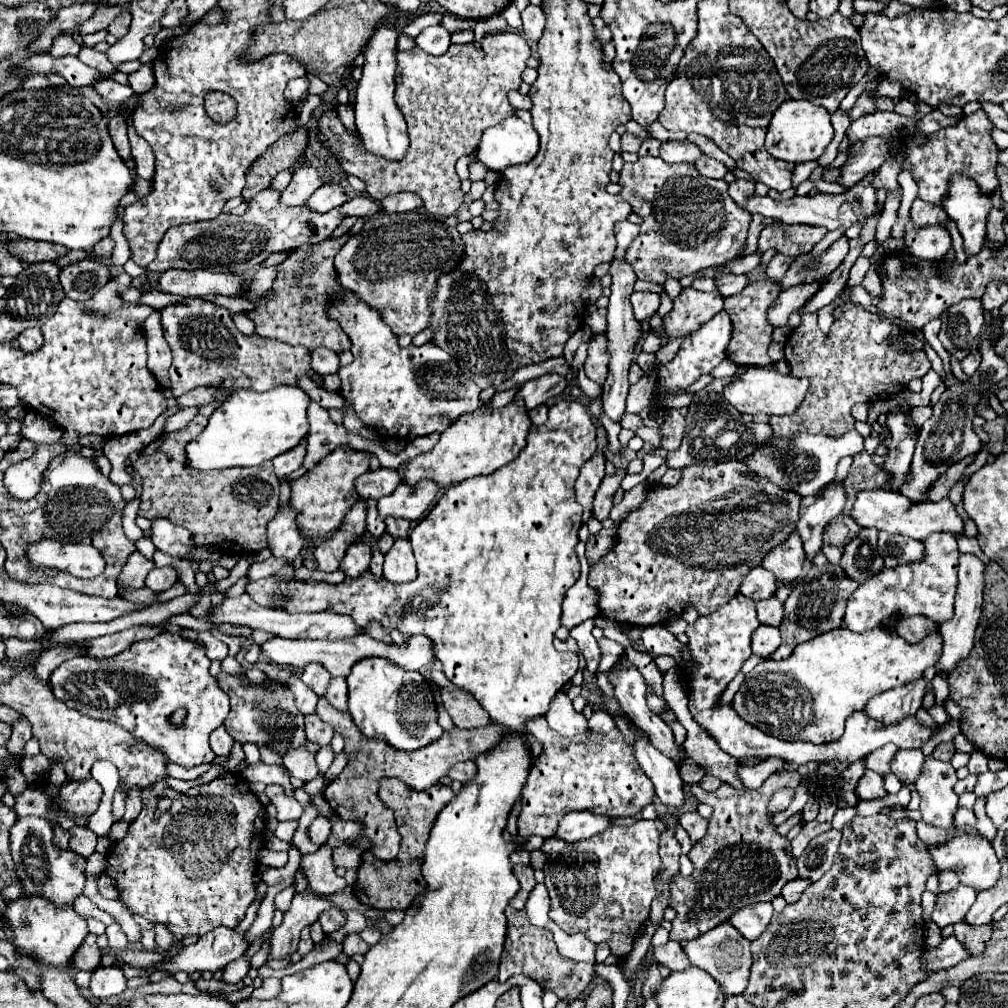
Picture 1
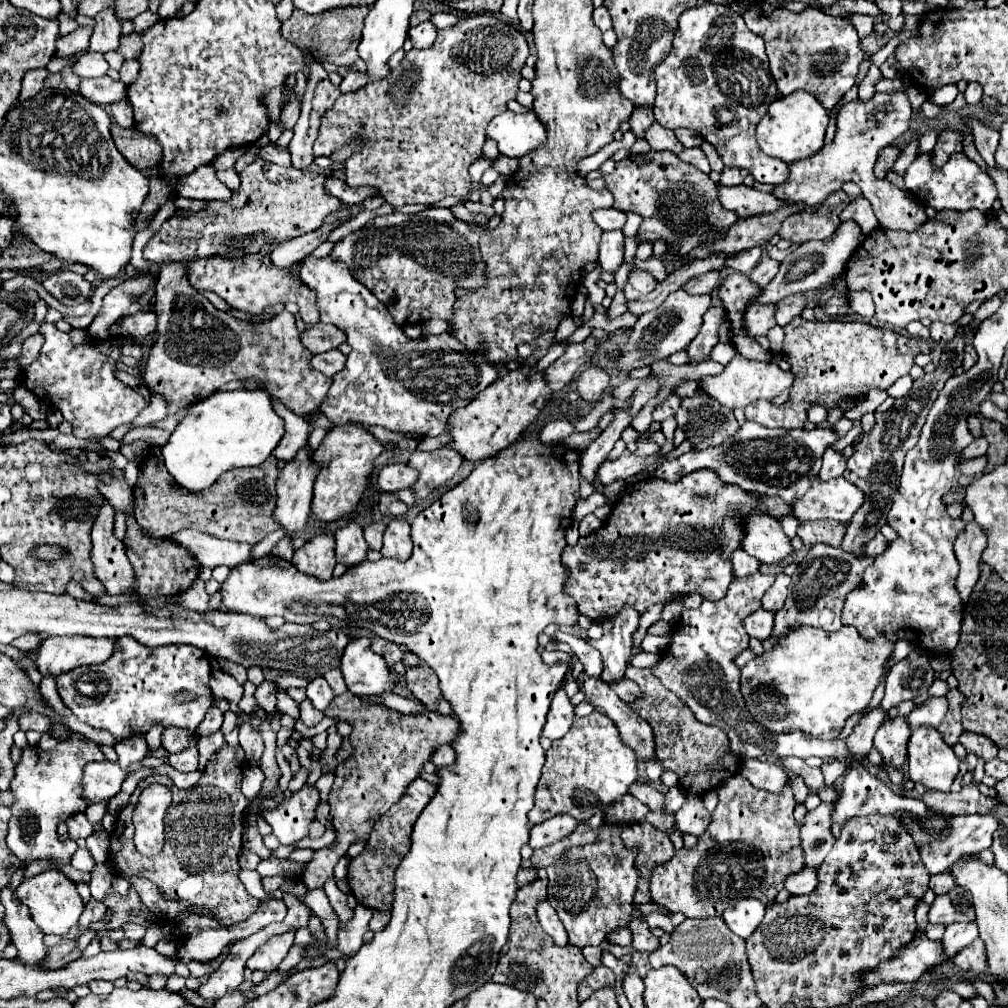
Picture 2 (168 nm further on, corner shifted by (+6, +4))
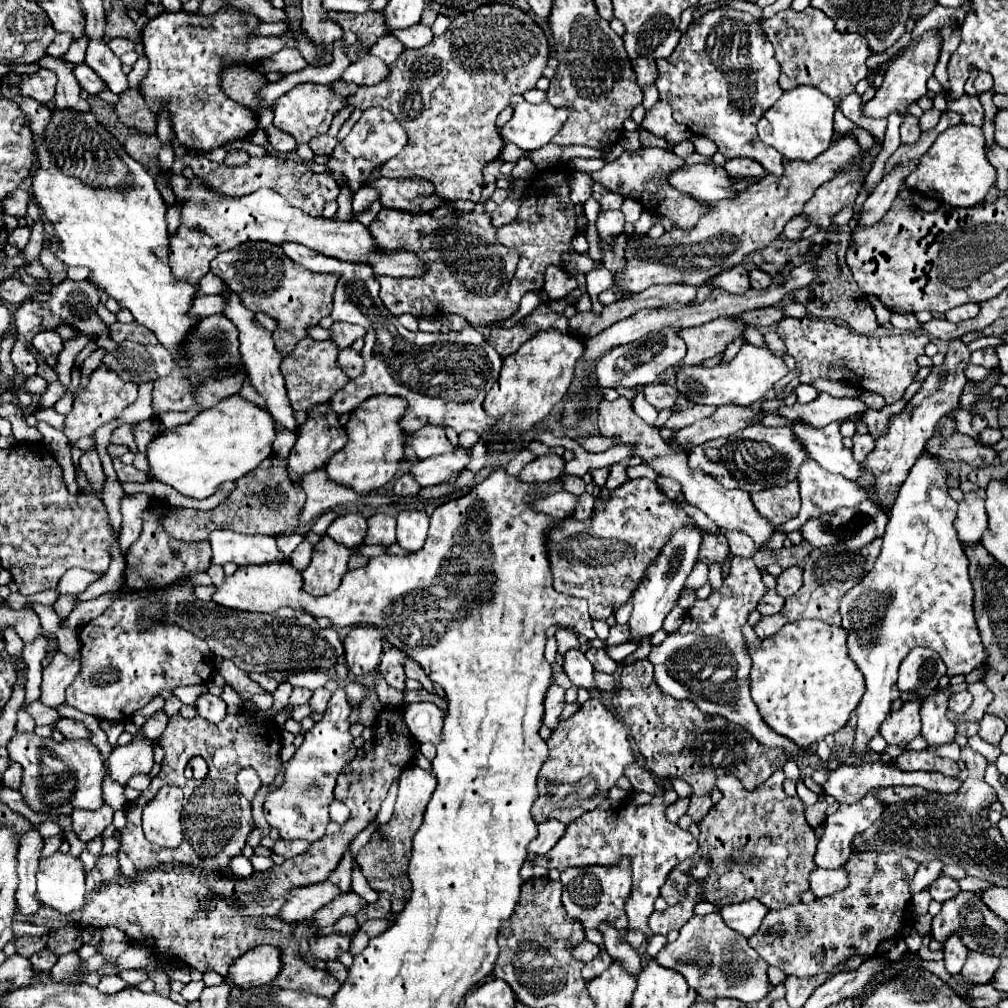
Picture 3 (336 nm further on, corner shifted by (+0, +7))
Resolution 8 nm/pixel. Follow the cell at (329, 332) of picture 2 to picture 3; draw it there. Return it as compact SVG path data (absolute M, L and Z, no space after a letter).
M332 323L330 327L330 339L336 341L340 349L350 347L358 337L364 337L364 327L354 323Z

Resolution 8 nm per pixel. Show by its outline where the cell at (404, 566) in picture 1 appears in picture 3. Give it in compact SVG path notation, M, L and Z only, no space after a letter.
M402 511L398 515L396 539L406 551L418 551L424 545L428 533L428 515L424 511Z

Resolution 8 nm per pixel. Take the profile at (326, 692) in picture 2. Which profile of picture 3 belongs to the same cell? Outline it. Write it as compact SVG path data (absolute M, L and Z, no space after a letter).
M338 687L324 711L324 719L304 733L304 743L298 747L294 757L286 763L284 783L266 795L264 817L266 821L280 831L282 839L306 839L310 843L324 837L326 825L330 823L328 805L334 799L332 791L336 785L338 773L354 759L356 747L352 745L352 735L348 733L350 723L350 705L346 701L344 689Z

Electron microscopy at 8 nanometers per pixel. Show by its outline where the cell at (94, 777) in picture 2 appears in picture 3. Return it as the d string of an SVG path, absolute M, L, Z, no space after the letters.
M138 737L124 747L116 747L108 757L110 779L122 787L128 785L132 775L148 773L152 765L152 741L148 741L146 737Z

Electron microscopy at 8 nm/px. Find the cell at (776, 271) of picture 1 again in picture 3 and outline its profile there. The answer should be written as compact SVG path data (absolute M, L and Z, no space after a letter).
M752 269L750 271L750 283L754 289L766 289L772 283L772 277L760 269Z

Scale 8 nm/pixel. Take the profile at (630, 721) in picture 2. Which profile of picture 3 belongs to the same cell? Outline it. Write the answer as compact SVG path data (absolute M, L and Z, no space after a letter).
M568 649L564 653L564 671L566 671L566 675L570 677L570 681L574 685L586 687L586 689L596 689L596 683L594 683L594 667L584 657L582 651Z

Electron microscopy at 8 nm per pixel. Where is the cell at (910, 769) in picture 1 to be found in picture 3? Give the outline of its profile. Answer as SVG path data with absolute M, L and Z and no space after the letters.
M906 701L902 709L888 715L880 727L880 735L888 745L910 743L920 733L920 701Z

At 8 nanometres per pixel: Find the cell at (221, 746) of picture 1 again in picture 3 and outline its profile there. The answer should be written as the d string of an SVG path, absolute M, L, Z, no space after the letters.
M210 693L202 695L194 707L198 709L198 715L210 723L220 723L226 717L226 703Z

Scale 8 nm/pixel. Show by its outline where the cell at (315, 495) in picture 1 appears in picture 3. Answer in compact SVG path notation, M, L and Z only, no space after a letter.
M374 395L354 409L344 425L348 443L324 467L328 479L354 489L356 493L370 493L386 485L398 471L398 461L404 457L404 431L398 425L404 409L404 399L392 395Z

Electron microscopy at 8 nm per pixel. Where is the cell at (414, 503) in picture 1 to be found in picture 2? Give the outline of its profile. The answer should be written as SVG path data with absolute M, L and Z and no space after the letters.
M438 448L434 452L416 450L408 462L420 472L420 478L412 488L416 498L426 498L434 488L448 482L458 472L462 462L462 454L454 448Z

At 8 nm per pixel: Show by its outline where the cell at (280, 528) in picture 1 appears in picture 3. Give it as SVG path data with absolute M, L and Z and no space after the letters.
M324 407L310 411L308 421L298 427L296 445L294 445L294 449L290 451L290 457L288 457L288 475L290 475L290 479L294 483L300 483L300 479L304 479L304 475L308 475L312 471L318 471L318 469L324 469L328 459L336 451L340 451L344 447L344 443L346 443L346 433L338 423L338 415L334 415L332 411L328 411Z

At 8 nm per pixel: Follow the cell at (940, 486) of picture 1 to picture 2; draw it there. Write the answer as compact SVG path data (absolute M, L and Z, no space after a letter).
M982 436L982 438L976 438L976 440L962 452L962 456L964 456L964 460L968 460L968 458L984 456L986 450L988 450L988 440Z

